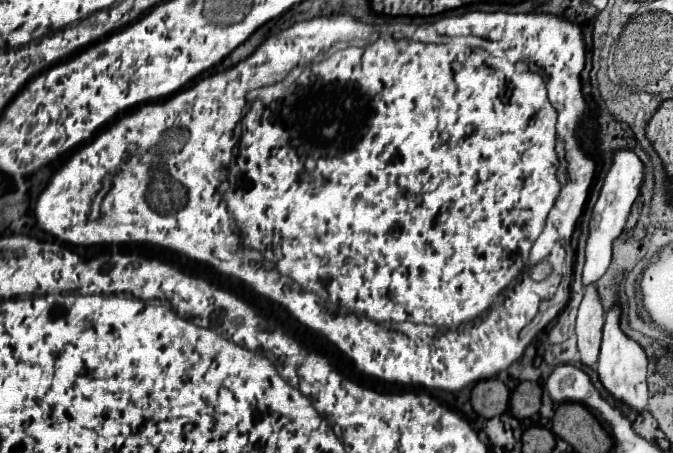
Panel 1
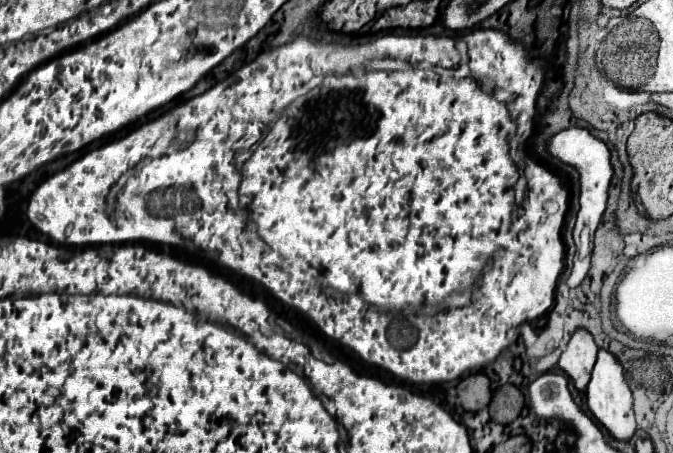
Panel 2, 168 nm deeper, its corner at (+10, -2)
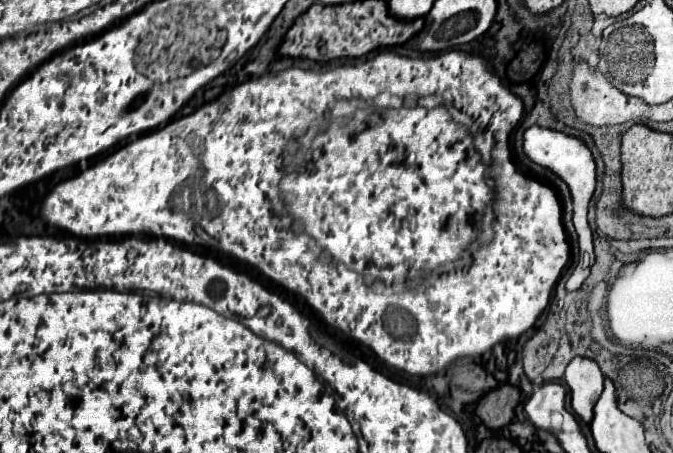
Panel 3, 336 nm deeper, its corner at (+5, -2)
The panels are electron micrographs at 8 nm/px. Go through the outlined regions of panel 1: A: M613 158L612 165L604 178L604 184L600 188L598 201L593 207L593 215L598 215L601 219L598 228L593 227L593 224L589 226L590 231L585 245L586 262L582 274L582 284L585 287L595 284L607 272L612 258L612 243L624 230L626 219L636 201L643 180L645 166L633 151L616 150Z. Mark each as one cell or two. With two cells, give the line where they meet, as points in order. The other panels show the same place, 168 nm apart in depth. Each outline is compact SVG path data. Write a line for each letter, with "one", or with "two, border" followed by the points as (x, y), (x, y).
A: one

